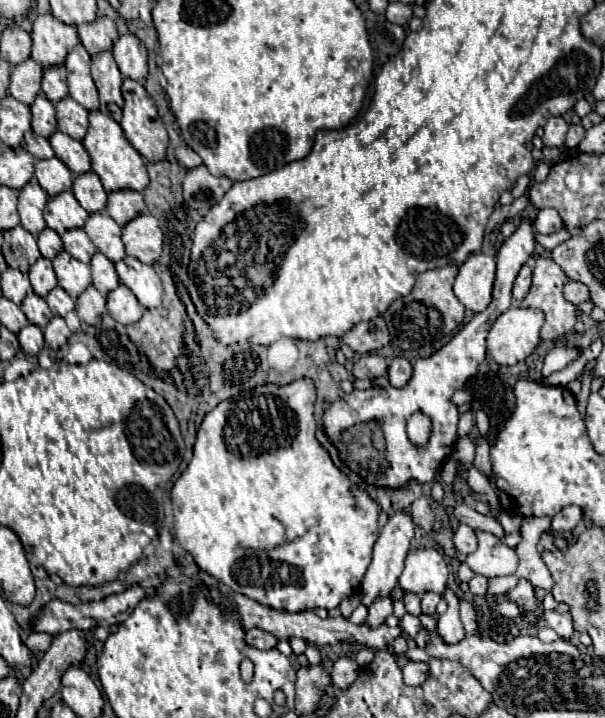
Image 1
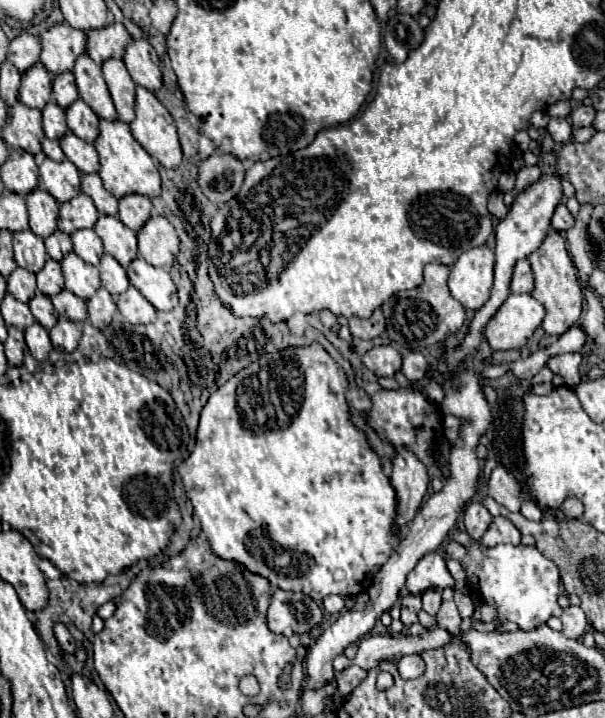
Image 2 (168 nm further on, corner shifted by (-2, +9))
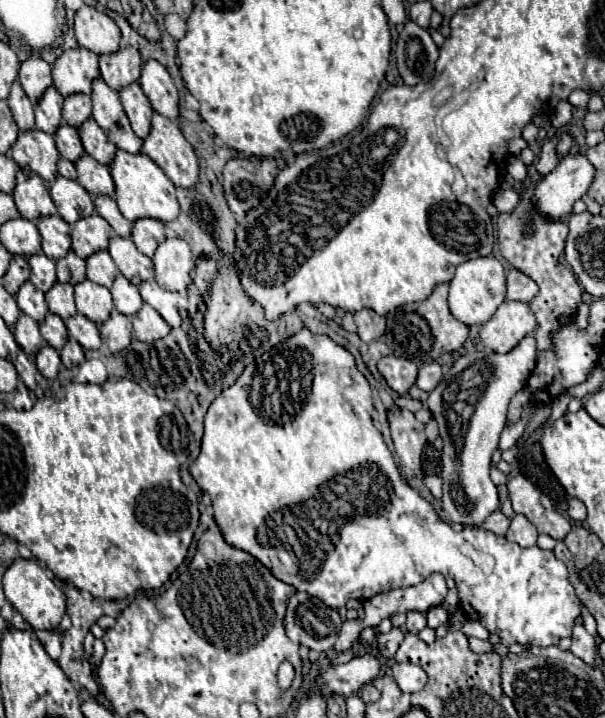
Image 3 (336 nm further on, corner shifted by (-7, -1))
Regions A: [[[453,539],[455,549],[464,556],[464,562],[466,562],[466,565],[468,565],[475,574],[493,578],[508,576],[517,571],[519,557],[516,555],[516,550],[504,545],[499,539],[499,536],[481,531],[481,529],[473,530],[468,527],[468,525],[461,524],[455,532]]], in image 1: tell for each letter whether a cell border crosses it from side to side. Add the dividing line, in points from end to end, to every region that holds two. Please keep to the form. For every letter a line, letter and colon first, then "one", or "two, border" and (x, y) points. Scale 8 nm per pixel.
A: two, border (475, 530), (477, 547), (464, 556)

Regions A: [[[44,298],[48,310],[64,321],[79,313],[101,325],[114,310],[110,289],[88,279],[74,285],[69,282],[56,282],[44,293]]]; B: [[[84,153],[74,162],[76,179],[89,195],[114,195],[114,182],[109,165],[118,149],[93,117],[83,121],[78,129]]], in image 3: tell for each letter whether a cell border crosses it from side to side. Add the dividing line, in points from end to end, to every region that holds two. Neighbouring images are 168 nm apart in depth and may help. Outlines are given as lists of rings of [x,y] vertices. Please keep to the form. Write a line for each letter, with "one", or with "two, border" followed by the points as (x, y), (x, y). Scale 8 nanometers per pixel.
A: two, border (73, 285), (73, 301), (77, 312)
B: two, border (84, 153), (96, 159), (108, 166)

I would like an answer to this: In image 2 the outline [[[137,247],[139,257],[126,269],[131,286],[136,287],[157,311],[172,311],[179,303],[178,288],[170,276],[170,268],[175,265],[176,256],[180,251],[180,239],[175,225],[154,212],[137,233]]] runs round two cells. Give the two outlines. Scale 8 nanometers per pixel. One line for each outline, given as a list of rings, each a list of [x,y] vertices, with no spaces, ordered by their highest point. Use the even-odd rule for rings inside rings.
[[[154,212],[137,233],[137,247],[139,257],[144,258],[148,264],[171,268],[180,251],[180,239],[175,225]]]
[[[136,257],[126,269],[131,286],[136,287],[157,311],[164,312],[172,311],[179,303],[178,288],[174,284],[170,273],[169,267],[154,267],[141,257]]]

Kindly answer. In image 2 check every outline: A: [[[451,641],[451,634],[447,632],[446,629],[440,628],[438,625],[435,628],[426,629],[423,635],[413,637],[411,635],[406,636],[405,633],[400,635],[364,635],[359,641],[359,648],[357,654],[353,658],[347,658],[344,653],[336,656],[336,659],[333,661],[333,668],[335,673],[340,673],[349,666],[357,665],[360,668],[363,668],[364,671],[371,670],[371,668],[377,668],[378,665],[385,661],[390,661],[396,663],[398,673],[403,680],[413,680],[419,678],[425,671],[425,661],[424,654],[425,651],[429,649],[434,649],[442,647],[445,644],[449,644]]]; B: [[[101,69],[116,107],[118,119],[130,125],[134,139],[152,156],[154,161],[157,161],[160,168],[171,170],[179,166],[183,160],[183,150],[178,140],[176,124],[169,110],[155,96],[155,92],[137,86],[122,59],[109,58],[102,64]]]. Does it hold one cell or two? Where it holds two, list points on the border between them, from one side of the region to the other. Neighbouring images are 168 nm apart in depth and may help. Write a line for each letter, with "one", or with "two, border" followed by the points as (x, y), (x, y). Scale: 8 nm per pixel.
A: two, border (421, 655), (417, 653), (404, 654), (397, 663)
B: two, border (137, 86), (134, 98), (135, 116), (130, 124)

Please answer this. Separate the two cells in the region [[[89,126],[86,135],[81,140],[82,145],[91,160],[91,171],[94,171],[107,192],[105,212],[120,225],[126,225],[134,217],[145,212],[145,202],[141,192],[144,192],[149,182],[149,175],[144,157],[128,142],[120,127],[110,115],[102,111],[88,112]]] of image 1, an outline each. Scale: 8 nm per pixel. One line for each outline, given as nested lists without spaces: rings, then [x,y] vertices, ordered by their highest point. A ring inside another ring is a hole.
[[[99,110],[89,111],[88,120],[88,131],[81,143],[90,155],[91,171],[98,175],[104,190],[109,192],[119,189],[133,189],[144,192],[149,182],[146,162],[144,157],[128,142],[119,122]]]
[[[119,189],[107,192],[105,212],[120,225],[126,225],[134,217],[145,212],[145,202],[141,192],[133,189]]]

